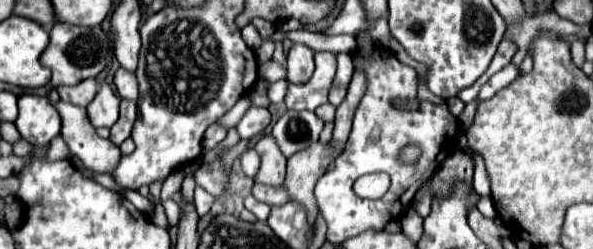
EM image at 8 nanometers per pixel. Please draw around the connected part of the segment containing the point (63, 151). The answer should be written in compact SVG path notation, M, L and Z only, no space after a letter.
M58 135L50 142L50 149L46 157L50 161L68 159L70 157L69 149L61 135Z

